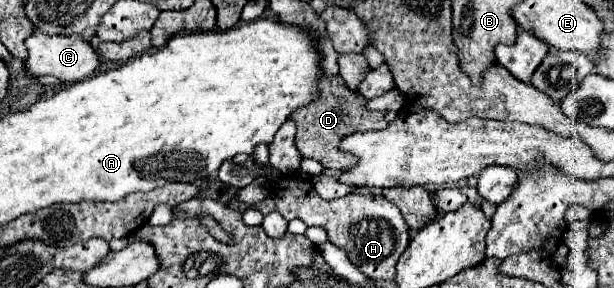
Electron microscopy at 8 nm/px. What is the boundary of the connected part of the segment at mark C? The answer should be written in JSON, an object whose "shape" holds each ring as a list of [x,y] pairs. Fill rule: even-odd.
{"shape":[[[35,30],[25,40],[25,46],[29,52],[29,56],[25,60],[25,72],[31,76],[49,76],[51,74],[63,82],[79,82],[83,78],[89,78],[99,64],[99,58],[97,58],[95,50],[91,48],[91,44],[85,42],[77,34],[75,36],[49,36],[49,34]]]}

